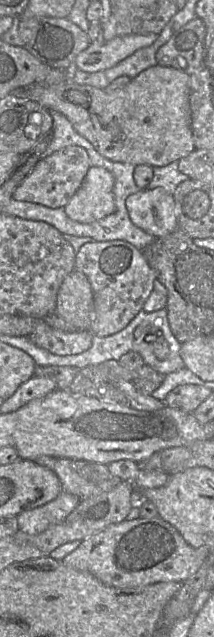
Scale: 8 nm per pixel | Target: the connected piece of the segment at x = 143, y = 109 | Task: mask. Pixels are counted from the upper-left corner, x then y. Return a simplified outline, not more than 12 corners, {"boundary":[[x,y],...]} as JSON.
{"boundary":[[150,67],[113,92],[34,84],[113,162],[165,167],[196,149],[190,76]]}

